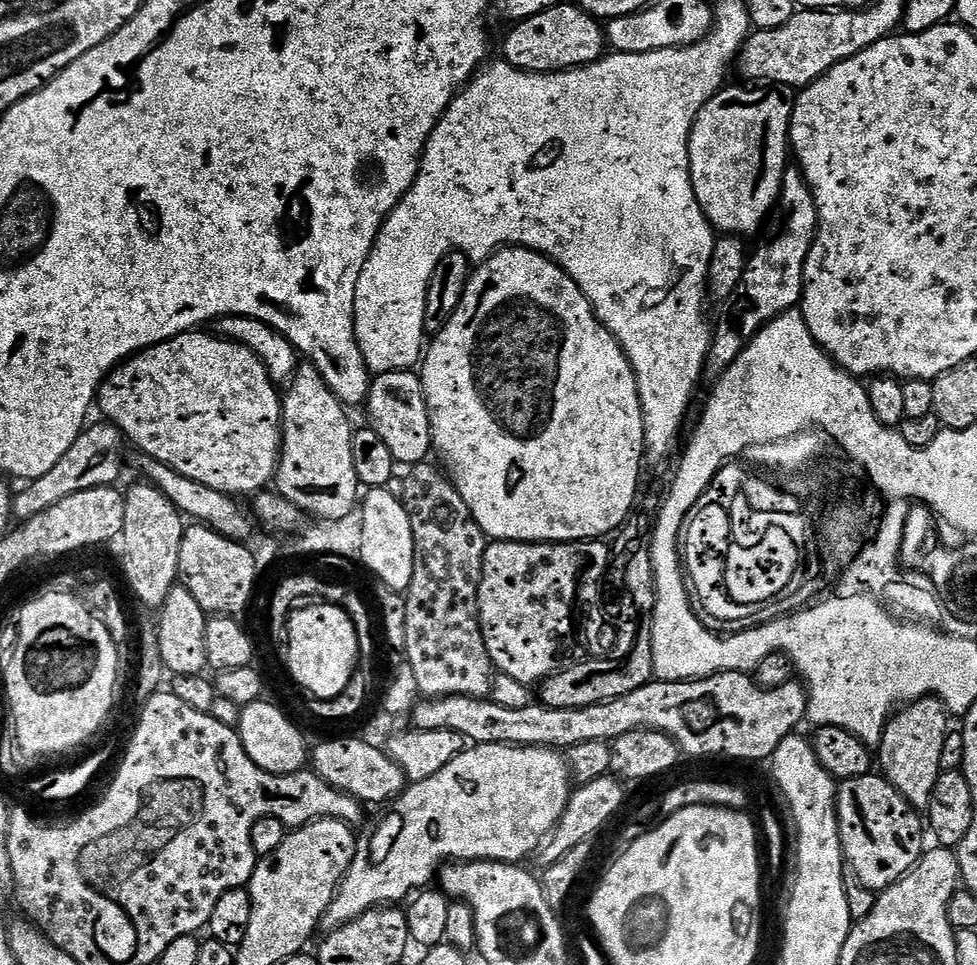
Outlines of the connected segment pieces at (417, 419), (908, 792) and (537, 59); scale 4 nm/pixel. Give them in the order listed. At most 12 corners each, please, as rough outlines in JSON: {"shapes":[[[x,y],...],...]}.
{"shapes":[[[419,375],[371,381],[370,427],[397,465],[423,464],[432,427]],[[938,697],[884,727],[878,768],[911,808],[927,809],[950,713]],[[561,2],[511,25],[503,59],[562,72],[606,52],[601,21]]]}

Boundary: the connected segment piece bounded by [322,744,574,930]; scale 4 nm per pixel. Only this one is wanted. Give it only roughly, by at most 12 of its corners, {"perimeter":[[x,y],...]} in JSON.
{"perimeter":[[472,744],[359,837],[323,927],[449,862],[524,859],[574,791],[554,748]]}

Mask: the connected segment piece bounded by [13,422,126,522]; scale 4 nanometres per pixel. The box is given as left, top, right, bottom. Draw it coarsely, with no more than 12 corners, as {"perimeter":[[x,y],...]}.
{"perimeter":[[85,427],[42,478],[15,493],[13,517],[117,483],[126,437]]}

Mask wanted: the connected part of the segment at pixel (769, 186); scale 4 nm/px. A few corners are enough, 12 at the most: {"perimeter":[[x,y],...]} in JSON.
{"perimeter":[[725,86],[688,136],[698,206],[749,238],[780,197],[794,90]]}

